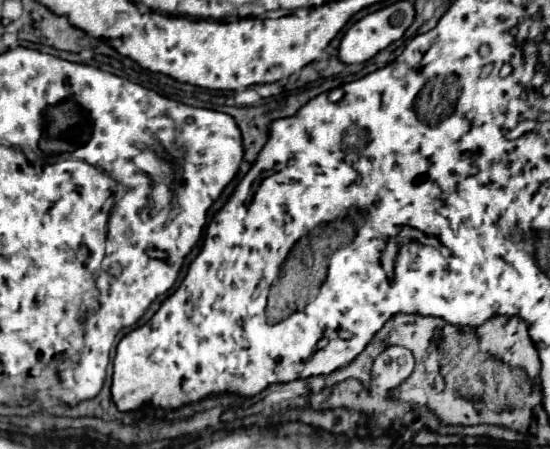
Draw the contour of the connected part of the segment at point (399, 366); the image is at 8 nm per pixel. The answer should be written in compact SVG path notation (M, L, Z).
M387 347L373 363L371 369L371 391L387 393L401 385L413 373L413 353L405 347Z

